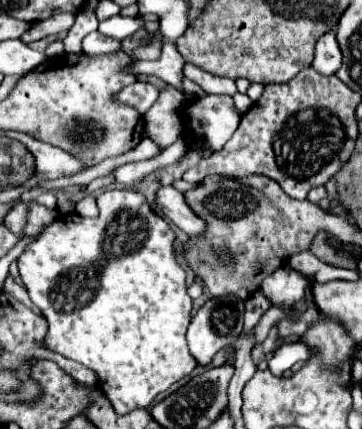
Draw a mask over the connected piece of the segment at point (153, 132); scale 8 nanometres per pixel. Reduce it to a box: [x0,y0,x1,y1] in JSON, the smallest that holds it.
[145,85,183,147]

